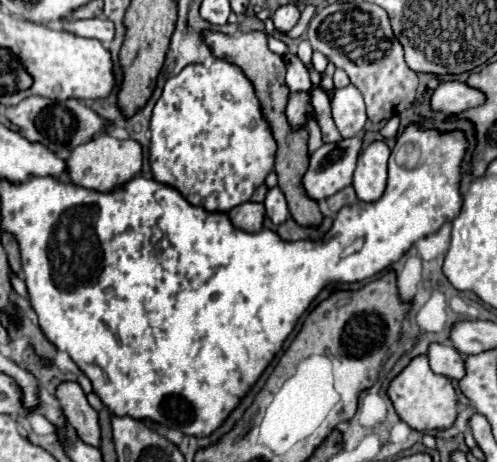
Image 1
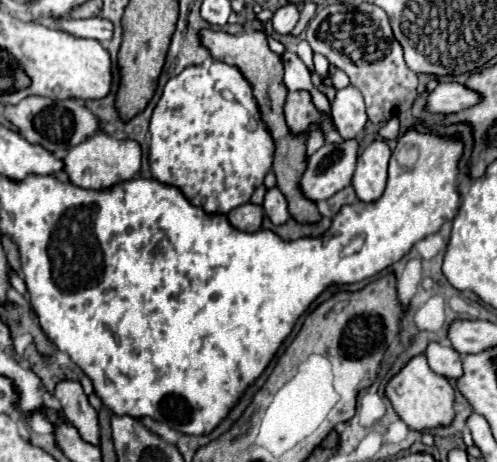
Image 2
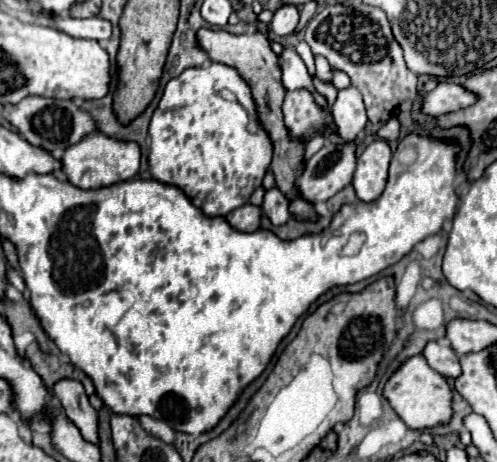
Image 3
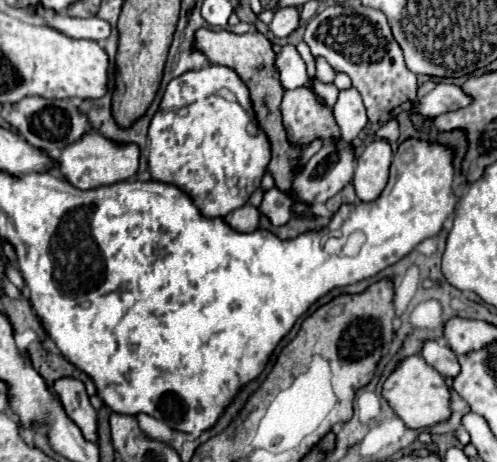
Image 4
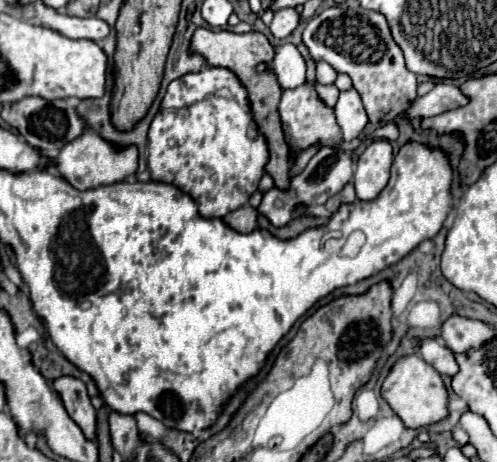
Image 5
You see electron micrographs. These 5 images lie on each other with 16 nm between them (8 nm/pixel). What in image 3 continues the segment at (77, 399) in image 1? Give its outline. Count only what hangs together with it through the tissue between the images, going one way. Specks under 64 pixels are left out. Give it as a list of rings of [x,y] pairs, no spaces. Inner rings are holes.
[[[62,380],[56,386],[54,396],[60,400],[68,420],[72,420],[76,428],[80,428],[84,440],[98,444],[98,414],[90,406],[82,384],[76,380]]]

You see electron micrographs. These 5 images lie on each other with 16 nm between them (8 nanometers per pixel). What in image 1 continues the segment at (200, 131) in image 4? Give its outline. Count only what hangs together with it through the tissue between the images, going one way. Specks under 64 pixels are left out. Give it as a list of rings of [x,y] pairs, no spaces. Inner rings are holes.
[[[214,58],[210,64],[190,64],[164,84],[162,96],[154,106],[150,134],[150,166],[154,178],[176,188],[192,206],[206,210],[226,212],[250,200],[254,190],[272,172],[276,160],[276,140],[264,120],[264,112],[260,112],[260,100],[256,100],[252,80],[236,64],[220,58]]]

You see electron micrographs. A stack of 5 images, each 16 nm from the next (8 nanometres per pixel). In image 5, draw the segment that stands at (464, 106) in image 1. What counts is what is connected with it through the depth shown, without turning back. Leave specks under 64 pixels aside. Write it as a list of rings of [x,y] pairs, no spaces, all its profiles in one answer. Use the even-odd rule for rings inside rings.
[[[440,82],[426,96],[418,96],[412,102],[412,106],[408,108],[406,114],[408,114],[408,118],[414,118],[414,116],[432,118],[432,116],[438,116],[442,112],[456,110],[456,108],[460,108],[464,104],[468,104],[468,96],[464,96],[458,86]]]

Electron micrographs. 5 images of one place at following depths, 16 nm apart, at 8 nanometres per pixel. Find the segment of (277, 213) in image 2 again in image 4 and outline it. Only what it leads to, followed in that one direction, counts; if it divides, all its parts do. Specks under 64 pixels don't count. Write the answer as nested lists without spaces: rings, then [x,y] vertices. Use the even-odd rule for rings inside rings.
[[[272,188],[264,194],[260,212],[266,214],[274,226],[282,226],[292,218],[290,204],[292,204],[292,200],[284,192],[280,192],[278,188]]]

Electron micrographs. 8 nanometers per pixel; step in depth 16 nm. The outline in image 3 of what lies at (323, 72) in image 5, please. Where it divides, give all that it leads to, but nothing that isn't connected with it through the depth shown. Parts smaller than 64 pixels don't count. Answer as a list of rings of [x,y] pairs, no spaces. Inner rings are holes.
[[[320,55],[314,57],[316,76],[326,82],[326,80],[332,80],[332,69],[328,61]]]

